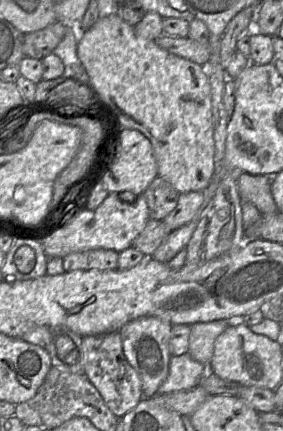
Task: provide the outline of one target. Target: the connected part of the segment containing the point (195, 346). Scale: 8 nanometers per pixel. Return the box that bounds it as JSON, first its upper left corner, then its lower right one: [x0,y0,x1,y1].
[189,320,230,372]

